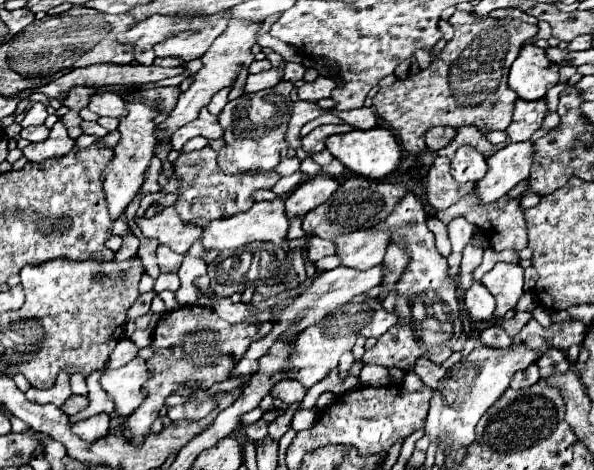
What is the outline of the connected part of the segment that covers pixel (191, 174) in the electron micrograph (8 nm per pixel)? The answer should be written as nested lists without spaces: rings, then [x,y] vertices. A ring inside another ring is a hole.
[[[211,146],[181,154],[175,162],[175,176],[179,178],[179,190],[173,208],[183,220],[197,222],[197,226],[201,228],[205,228],[213,220],[231,218],[237,212],[247,212],[253,206],[253,198],[251,198],[253,192],[259,188],[271,190],[273,184],[281,178],[275,172],[267,172],[261,176],[247,176],[247,174],[227,176],[217,166],[217,152],[211,150]]]

